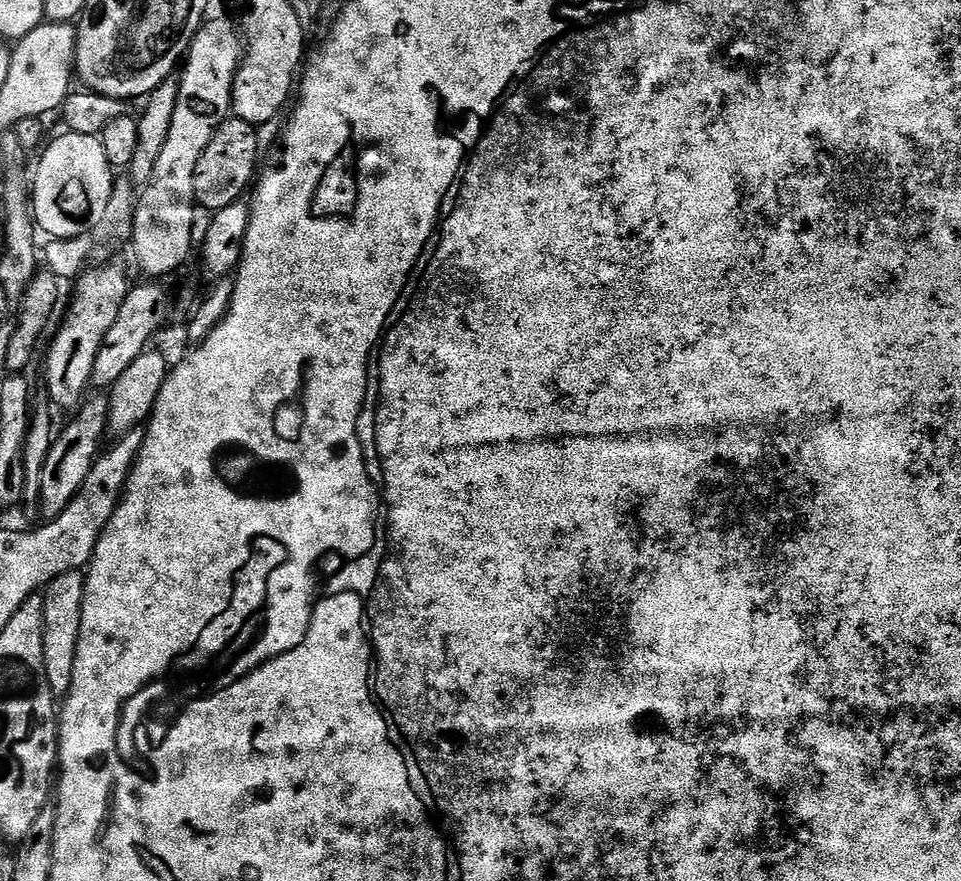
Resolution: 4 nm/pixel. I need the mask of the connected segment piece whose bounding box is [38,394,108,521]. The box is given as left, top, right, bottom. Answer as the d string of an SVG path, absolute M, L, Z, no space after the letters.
M92 395L75 409L73 416L76 417L61 432L59 429L50 446L50 454L46 454L46 464L42 466L42 494L38 505L38 511L44 515L45 521L54 520L58 514L62 514L62 510L66 510L82 482L86 482L86 474L90 474L92 465L101 451L100 439L106 436L108 427L108 396Z

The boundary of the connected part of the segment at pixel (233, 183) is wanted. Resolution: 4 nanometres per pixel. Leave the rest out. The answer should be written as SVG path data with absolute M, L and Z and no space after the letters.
M229 118L220 125L214 138L210 138L210 146L206 146L194 170L194 194L199 207L208 208L212 213L217 212L241 199L249 191L258 172L256 155L260 152L260 140L256 132L257 125Z

